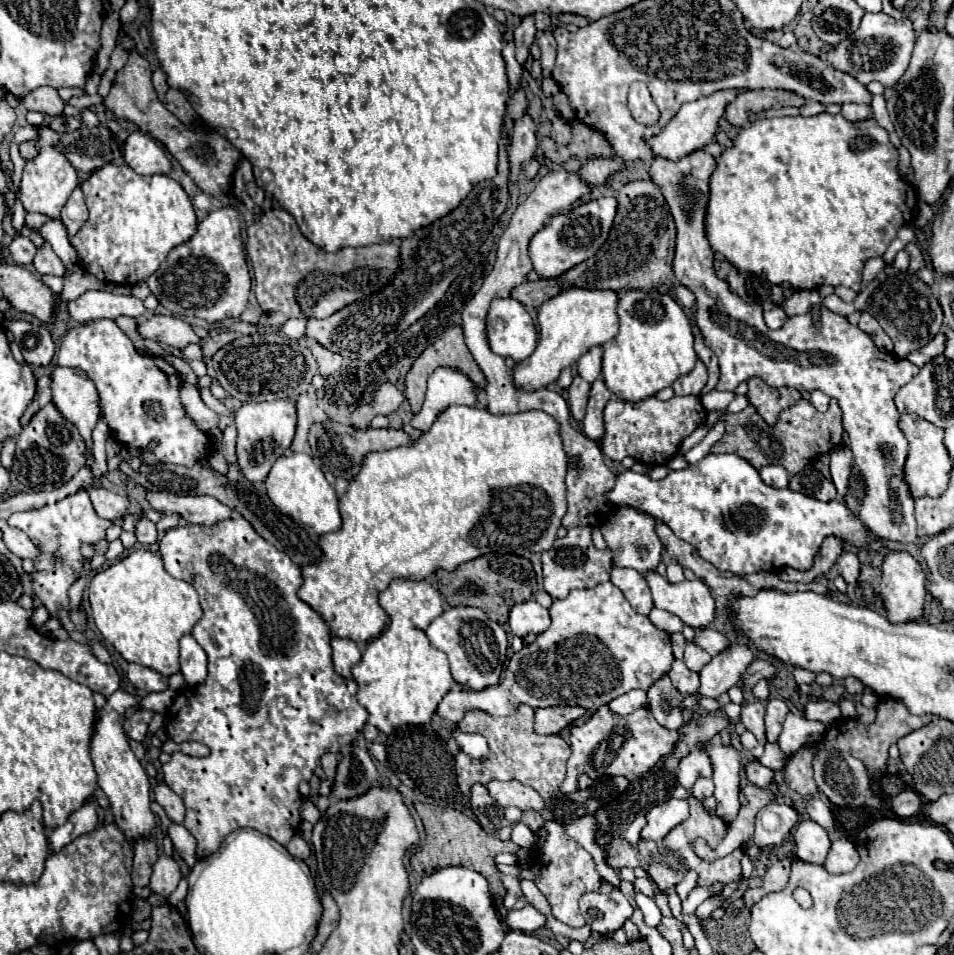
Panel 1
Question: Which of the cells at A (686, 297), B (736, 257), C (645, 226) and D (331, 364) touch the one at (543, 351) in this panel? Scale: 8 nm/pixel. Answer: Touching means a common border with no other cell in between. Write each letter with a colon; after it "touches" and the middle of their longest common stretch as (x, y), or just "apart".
A: apart
B: apart
C: touches (577, 287)
D: apart

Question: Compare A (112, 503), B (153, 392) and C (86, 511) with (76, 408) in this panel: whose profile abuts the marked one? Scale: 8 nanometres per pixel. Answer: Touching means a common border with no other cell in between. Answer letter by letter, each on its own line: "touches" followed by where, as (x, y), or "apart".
A: apart
B: touches (90, 379)
C: apart

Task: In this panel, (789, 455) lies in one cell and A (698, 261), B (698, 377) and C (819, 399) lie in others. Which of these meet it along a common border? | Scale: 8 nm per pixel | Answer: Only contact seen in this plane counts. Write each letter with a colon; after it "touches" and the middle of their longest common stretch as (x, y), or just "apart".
A: touches (841, 414)
B: apart
C: touches (817, 409)

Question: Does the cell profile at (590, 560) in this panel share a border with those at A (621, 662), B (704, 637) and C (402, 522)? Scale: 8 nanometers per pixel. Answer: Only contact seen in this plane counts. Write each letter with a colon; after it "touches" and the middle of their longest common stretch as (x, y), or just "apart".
A: touches (581, 589)
B: apart
C: touches (550, 546)

